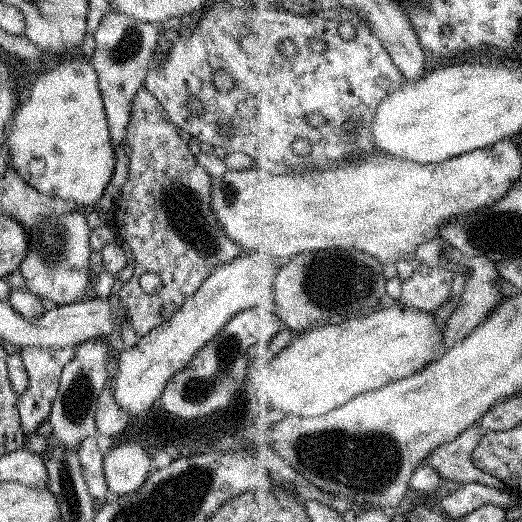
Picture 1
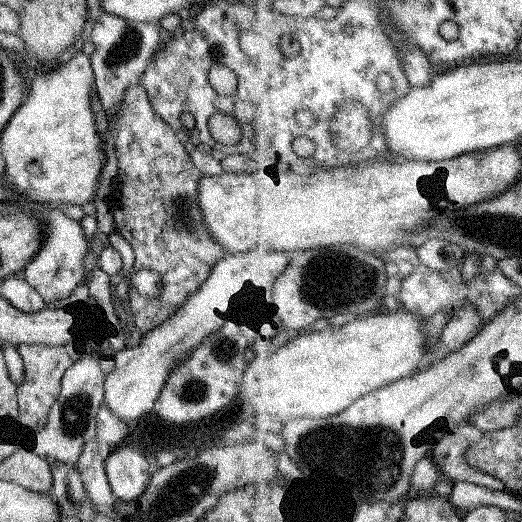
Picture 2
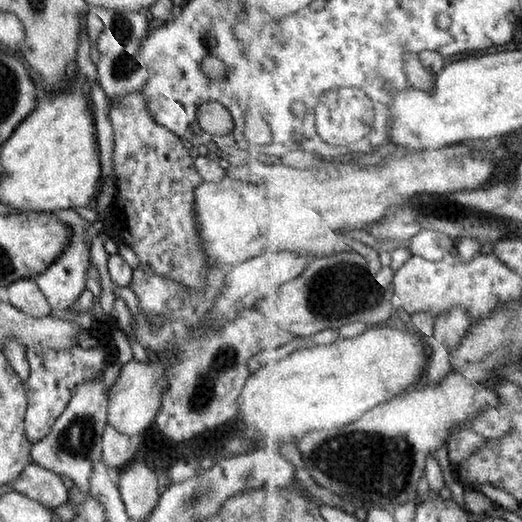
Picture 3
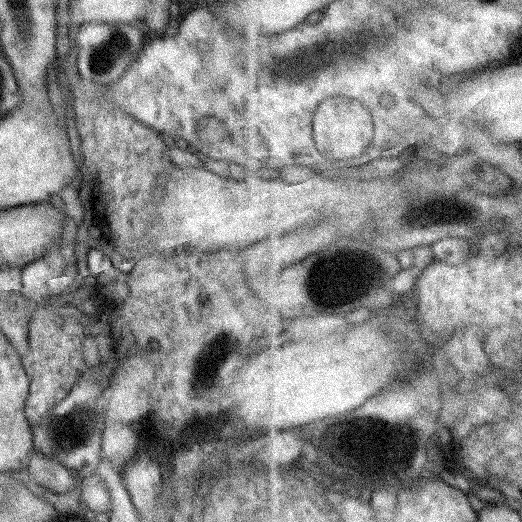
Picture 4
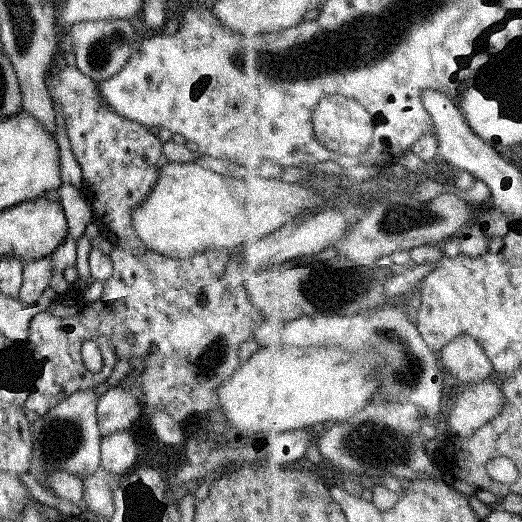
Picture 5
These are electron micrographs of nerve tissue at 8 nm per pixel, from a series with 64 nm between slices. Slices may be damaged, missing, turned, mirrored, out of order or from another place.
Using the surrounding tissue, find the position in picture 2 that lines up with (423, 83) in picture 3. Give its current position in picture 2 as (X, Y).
(432, 93)

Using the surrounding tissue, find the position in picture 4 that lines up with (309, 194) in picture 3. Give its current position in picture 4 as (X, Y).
(329, 200)

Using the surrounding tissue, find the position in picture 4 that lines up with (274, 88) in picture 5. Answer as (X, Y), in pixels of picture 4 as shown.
(275, 90)

